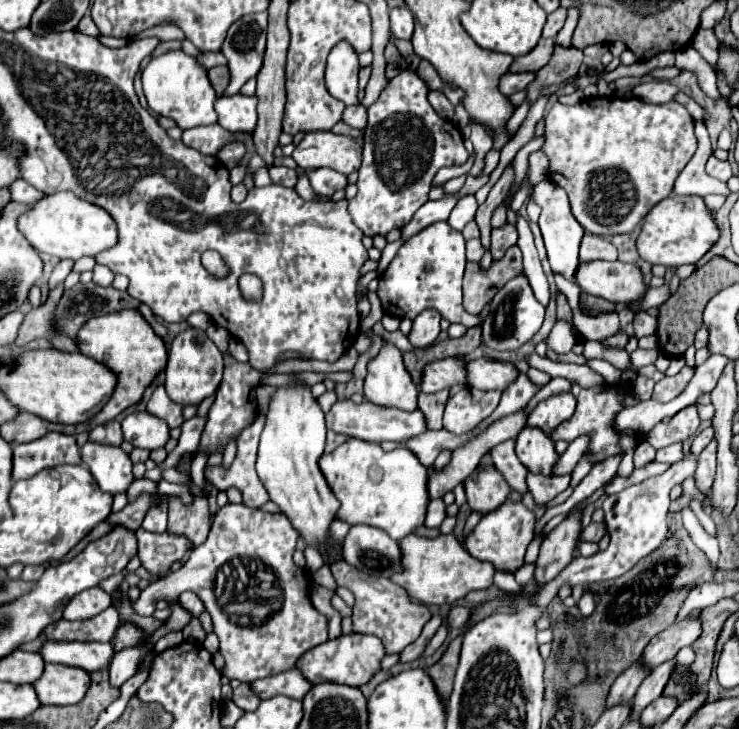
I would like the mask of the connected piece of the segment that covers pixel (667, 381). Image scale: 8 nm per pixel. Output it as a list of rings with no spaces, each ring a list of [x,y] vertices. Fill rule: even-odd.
[[[684,367],[678,375],[674,377],[664,377],[662,381],[656,383],[654,387],[654,393],[652,393],[652,399],[654,401],[660,401],[660,403],[666,403],[666,401],[672,401],[676,399],[688,385],[688,379],[694,375],[694,369],[690,367]]]

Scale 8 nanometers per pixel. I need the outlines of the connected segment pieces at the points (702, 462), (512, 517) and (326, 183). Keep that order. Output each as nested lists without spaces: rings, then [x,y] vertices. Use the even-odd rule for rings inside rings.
[[[714,437],[699,455],[698,467],[694,478],[698,490],[704,495],[711,490],[714,483],[717,468],[716,449],[717,441]]]
[[[510,499],[504,501],[494,511],[482,515],[480,523],[472,529],[472,533],[464,539],[464,545],[472,557],[478,561],[490,561],[496,569],[510,569],[518,571],[524,565],[524,553],[530,541],[534,539],[534,523],[536,515],[522,505],[522,501],[512,503]]]
[[[322,169],[322,171],[308,171],[312,189],[316,195],[320,197],[332,197],[336,191],[344,189],[348,185],[346,175],[330,171],[330,169]]]

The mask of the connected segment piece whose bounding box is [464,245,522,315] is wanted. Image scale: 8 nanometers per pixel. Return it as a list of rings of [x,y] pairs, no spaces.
[[[514,245],[506,255],[500,259],[500,263],[492,263],[492,267],[482,273],[478,269],[478,263],[468,263],[464,273],[464,307],[466,311],[480,315],[486,303],[492,301],[492,297],[510,281],[514,275],[522,271],[522,253]]]

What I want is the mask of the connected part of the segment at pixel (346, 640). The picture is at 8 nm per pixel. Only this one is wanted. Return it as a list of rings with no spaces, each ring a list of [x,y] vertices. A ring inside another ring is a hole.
[[[342,635],[336,641],[326,641],[310,651],[306,651],[306,655],[302,655],[302,659],[298,659],[296,669],[312,683],[342,683],[342,685],[350,685],[350,687],[360,687],[364,683],[370,681],[370,677],[380,671],[380,661],[384,657],[382,651],[382,641],[374,639],[372,635]]]

